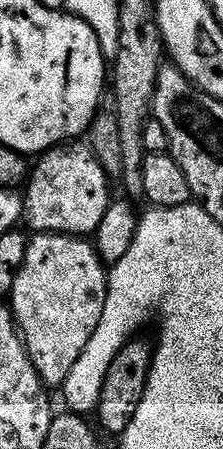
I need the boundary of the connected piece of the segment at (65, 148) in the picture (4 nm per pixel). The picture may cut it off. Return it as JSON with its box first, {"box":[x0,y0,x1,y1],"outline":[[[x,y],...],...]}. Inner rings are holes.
{"box":[22,141,112,236],"outline":[[[63,141],[35,159],[38,160],[29,168],[24,183],[26,191],[22,195],[25,226],[34,233],[51,231],[57,235],[93,236],[111,203],[112,194],[111,184],[89,145],[85,141]]]}

